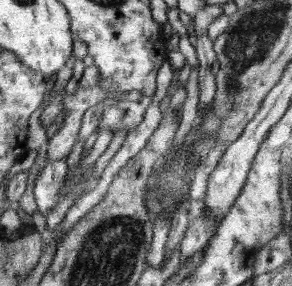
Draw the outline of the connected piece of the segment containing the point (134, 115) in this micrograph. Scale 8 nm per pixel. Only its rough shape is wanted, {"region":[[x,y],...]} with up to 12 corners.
{"region":[[153,95],[106,105],[98,126],[135,130]]}

